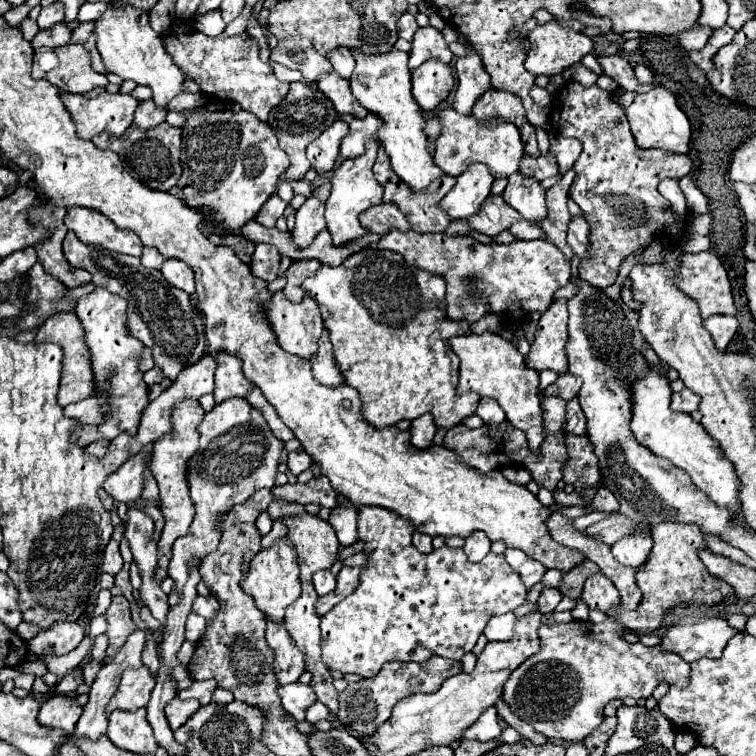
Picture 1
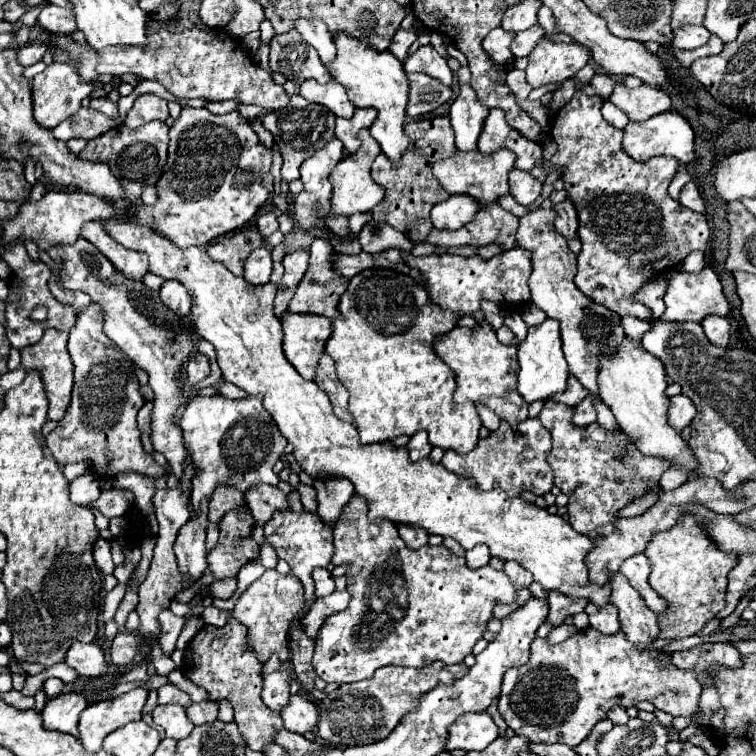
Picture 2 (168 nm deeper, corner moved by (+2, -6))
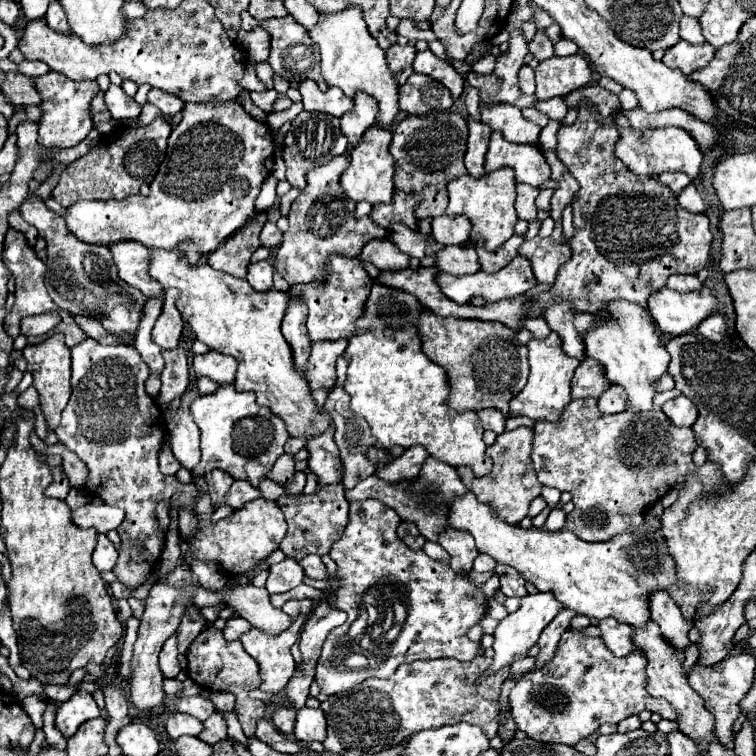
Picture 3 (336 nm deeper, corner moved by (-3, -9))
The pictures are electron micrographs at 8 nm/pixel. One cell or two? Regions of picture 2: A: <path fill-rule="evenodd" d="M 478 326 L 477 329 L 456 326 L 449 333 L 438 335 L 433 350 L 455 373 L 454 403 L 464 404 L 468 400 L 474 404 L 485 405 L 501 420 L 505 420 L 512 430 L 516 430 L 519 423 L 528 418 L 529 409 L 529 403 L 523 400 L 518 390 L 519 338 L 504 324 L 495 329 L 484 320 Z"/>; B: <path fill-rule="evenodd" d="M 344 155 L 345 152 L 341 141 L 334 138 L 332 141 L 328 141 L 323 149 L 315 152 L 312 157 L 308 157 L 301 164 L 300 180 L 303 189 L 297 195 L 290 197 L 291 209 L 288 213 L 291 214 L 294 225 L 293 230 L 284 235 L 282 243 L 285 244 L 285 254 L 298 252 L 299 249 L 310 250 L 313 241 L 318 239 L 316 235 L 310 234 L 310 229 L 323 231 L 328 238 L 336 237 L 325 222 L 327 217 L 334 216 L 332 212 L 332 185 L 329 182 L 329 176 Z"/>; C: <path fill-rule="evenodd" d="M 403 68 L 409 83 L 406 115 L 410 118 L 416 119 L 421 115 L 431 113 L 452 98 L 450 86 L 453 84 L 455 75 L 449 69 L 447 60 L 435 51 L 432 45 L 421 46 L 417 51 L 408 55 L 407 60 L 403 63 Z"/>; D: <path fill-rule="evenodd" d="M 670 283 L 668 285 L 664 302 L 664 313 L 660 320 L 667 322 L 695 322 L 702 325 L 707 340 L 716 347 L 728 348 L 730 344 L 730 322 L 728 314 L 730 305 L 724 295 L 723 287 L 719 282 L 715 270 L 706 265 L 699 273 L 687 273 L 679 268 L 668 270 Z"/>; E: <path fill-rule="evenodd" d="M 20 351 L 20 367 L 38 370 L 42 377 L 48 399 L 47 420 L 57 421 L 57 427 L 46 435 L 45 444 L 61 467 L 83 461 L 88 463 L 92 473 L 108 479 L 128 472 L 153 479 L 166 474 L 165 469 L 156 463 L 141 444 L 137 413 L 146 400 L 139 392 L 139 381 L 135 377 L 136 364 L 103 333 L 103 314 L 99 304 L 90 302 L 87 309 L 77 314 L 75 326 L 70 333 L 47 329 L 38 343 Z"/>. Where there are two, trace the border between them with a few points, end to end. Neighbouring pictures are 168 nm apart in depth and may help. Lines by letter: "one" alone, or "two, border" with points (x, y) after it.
A: two, border (495, 329), (495, 336), (500, 342), (517, 346)
B: one
C: two, border (406, 73), (414, 71), (424, 72), (449, 86)
D: two, border (726, 317), (719, 314), (707, 315), (699, 322)
E: two, border (68, 333), (66, 350), (73, 366), (73, 384), (70, 400), (58, 422)

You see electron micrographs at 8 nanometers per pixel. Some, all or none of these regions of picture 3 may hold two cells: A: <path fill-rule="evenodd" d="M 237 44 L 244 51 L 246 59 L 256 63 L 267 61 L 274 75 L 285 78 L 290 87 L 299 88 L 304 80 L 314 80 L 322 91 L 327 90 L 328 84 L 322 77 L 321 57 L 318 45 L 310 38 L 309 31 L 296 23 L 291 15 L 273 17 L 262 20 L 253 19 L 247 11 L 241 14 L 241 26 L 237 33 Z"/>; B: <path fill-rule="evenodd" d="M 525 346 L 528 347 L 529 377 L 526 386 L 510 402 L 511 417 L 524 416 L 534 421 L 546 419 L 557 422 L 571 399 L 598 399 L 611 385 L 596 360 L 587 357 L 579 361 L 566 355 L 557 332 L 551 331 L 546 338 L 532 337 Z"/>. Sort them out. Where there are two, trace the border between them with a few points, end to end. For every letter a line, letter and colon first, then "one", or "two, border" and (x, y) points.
A: two, border (259, 21), (258, 24), (267, 33), (269, 39), (267, 60)
B: two, border (580, 361), (570, 380), (571, 398)

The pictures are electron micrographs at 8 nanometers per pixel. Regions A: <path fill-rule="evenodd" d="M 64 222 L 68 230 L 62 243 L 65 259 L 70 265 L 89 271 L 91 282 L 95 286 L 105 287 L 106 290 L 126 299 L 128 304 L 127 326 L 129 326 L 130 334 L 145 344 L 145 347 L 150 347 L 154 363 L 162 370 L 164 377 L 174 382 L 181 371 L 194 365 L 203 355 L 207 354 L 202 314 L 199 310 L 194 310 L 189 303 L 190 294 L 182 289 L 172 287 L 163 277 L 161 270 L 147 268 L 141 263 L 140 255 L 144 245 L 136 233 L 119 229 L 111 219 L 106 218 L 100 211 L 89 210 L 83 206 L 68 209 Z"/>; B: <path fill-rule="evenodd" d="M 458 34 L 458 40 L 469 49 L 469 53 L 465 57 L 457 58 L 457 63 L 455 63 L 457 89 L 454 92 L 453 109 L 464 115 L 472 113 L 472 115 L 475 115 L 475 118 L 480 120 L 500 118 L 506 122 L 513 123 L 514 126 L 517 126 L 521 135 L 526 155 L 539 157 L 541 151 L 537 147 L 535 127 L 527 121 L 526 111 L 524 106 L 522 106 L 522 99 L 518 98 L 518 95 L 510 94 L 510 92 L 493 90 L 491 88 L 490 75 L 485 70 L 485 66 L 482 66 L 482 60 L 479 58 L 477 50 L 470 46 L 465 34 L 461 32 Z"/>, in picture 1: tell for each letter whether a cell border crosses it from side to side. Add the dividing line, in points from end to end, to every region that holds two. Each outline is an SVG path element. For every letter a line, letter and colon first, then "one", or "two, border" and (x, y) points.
A: two, border (68, 230), (81, 241), (90, 245), (99, 245), (114, 252), (139, 257)
B: two, border (490, 88), (472, 104), (471, 112)

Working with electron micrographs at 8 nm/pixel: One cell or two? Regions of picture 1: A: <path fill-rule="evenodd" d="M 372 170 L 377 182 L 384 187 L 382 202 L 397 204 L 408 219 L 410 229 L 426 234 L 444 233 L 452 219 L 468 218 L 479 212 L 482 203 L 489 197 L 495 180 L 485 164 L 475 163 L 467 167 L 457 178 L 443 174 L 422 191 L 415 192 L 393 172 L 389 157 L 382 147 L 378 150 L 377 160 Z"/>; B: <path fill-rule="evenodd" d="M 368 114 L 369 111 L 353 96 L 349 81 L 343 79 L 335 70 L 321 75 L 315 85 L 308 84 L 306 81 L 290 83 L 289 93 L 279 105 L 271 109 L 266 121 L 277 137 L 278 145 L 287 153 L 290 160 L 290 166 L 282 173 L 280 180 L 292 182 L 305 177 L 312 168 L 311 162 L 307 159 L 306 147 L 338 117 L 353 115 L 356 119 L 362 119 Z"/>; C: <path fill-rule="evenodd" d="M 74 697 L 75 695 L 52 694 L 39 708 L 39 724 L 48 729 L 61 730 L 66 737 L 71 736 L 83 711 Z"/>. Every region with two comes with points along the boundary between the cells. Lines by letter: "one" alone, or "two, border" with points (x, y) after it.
A: two, border (456, 178), (454, 185), (439, 200), (439, 206), (448, 215), (450, 220)
B: two, border (314, 85), (329, 99), (339, 116)
C: one

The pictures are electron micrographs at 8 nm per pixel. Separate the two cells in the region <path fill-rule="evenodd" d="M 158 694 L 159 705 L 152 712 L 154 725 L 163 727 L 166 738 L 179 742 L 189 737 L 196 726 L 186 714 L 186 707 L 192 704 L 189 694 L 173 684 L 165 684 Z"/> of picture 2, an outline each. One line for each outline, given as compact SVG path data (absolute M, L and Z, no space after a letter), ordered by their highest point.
M165 684L158 690L158 694L158 703L160 705L177 704L181 705L183 708L186 708L192 704L189 694L173 684Z
M157 705L152 712L154 725L163 727L165 737L175 739L178 742L189 737L196 726L189 720L186 714L186 708L181 705Z

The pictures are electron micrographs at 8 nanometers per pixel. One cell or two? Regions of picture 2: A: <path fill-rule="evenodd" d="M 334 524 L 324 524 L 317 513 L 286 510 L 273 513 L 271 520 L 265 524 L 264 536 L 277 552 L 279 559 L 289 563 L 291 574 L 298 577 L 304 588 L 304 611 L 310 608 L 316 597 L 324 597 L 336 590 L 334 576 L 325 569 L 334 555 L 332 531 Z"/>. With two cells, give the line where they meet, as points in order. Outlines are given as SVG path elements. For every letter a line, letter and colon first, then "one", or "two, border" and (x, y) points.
A: two, border (324, 568), (317, 567), (310, 574), (316, 596)

